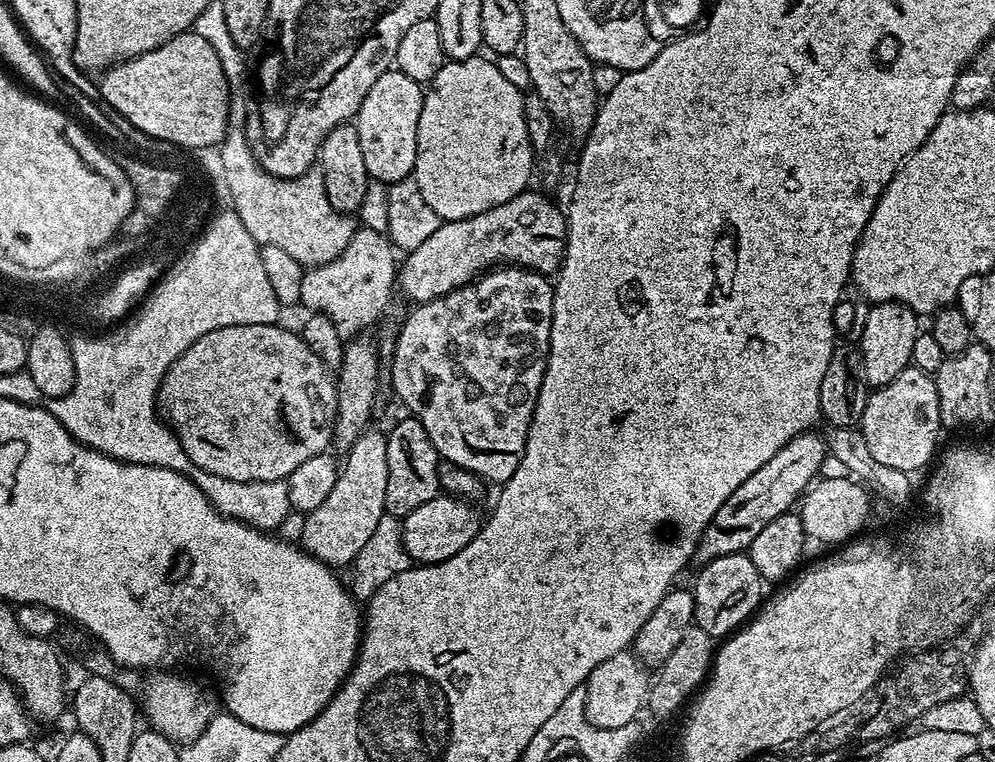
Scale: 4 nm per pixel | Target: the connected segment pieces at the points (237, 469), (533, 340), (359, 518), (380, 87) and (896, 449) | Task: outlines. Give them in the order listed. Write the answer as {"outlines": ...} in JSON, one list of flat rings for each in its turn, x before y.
{"outlines":[[[243,324,242,326,226,326,222,330,210,330,198,338,190,347,178,357,168,368,168,372,160,379,158,404,166,417,176,437,180,439,182,450,190,458,194,466,220,478,233,479,234,482,270,482,271,480,285,480,306,458,314,458,320,452,328,452,332,443,332,427,336,421,336,381,328,365,320,361,320,356,306,346,306,342,295,331,287,332,275,324]],[[504,266,499,270,489,271,481,275,471,286,458,288,455,292,446,294,428,304,413,307,412,313,404,320,400,333,394,339,394,347,390,357,392,363,392,388,396,396,409,408,411,415,422,422,430,442,436,448,441,461,465,468,480,477,481,481,493,480,496,486,503,485,518,470,518,462,524,453,528,441,528,431,532,415,538,402,538,394,542,386,542,378,548,365,548,347,550,346,550,326,552,325,552,294,554,284,545,273,533,272,530,268]],[[365,430,354,442,354,446,342,460,342,467,336,477,334,490,330,498,318,506,318,510,305,515,305,529,299,543,309,556,329,566,336,564,351,565,356,555,366,546,374,534,378,522,386,514,386,482,388,481,388,463,386,462,387,435,382,431]],[[389,70,370,86,370,94,362,102,359,112,354,117,358,130,358,142,362,142,362,159,366,161,366,170,373,181,380,181,389,186,413,175,416,167,416,135,418,134,418,118,422,114,425,89,416,84,399,70]],[[909,366,898,374,898,378,869,391,866,410,862,410,858,427,862,434,866,434,870,458,874,458,874,462,882,462,882,466,909,474,916,474,928,463,931,465,936,443,942,434,938,390,935,389,933,377]]]}

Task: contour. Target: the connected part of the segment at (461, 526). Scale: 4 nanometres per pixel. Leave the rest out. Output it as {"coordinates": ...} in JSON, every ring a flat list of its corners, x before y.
{"coordinates":[[437,494,430,502,422,502,410,514,402,518,402,542,409,561,421,564,441,564,458,554,478,533,482,516,475,512,473,505,463,498]]}

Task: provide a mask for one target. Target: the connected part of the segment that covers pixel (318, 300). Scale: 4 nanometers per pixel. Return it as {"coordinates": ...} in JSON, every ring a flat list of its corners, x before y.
{"coordinates":[[359,227,336,259,307,269,301,284,301,305,330,318,339,336,348,341,361,335,385,310,398,278,398,254,383,232]]}

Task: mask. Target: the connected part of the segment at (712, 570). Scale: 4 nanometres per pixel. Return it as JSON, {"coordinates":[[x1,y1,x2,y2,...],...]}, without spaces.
{"coordinates":[[742,552,714,558,699,571,696,588,694,587,695,627,706,630,706,634,714,638,727,638,753,619,754,613,763,605,766,599,766,581,758,574,758,566,754,566,752,559]]}

